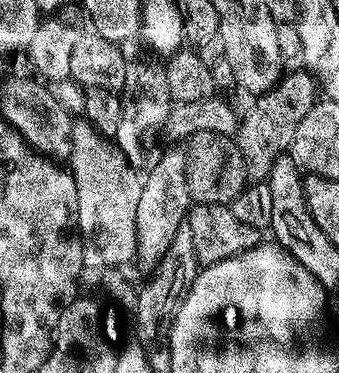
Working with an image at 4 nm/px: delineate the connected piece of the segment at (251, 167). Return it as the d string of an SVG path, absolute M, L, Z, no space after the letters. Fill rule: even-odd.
M299 69L285 74L276 86L264 94L259 94L246 113L243 112L236 132L236 152L245 176L254 179L257 173L269 174L274 159L285 154L290 148L290 140L296 123L304 117L318 100L318 85L309 70Z

